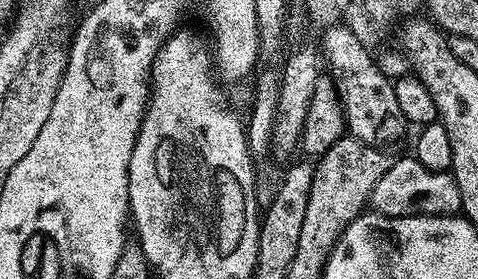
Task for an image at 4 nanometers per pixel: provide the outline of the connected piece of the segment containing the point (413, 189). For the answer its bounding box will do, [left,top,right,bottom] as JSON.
[369,157,462,217]

